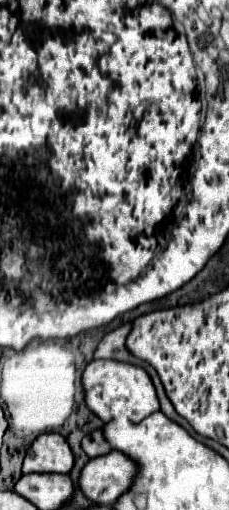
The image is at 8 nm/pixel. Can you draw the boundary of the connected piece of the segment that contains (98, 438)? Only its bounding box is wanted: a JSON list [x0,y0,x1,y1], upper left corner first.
[83,432,111,458]

